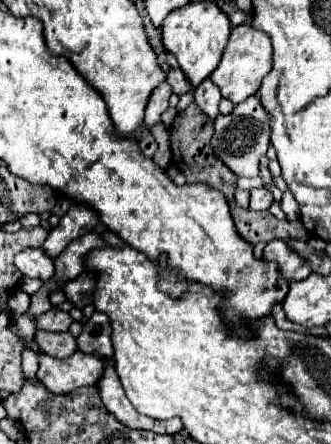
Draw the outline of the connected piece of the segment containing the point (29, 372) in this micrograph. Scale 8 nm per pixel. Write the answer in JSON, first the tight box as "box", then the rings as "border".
{"box":[22,350,38,380],"border":[[[24,350],[24,360],[22,360],[22,368],[24,368],[24,376],[28,378],[28,380],[32,380],[32,378],[36,378],[36,370],[38,370],[38,356],[32,352],[32,350]]]}

